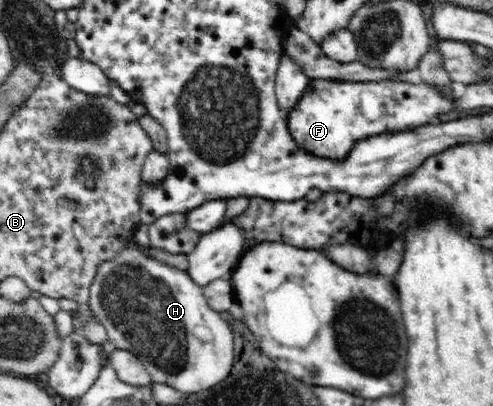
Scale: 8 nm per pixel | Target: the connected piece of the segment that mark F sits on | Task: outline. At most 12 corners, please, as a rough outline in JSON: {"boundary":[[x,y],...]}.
{"boundary":[[311,80],[294,141],[343,161],[362,139],[455,110],[435,86]]}

